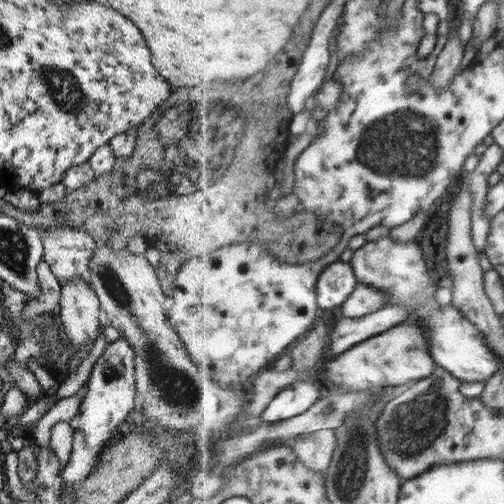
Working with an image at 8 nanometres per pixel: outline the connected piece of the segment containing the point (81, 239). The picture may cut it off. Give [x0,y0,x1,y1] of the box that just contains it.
[40,224,96,284]

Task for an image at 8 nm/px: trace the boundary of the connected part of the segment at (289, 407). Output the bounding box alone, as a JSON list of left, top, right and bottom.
[261,381,321,422]

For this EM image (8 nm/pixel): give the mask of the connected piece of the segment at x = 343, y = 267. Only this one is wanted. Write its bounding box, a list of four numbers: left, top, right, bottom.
[318,260,359,313]

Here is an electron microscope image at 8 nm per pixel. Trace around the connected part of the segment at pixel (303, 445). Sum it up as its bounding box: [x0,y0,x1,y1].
[292,429,337,472]

